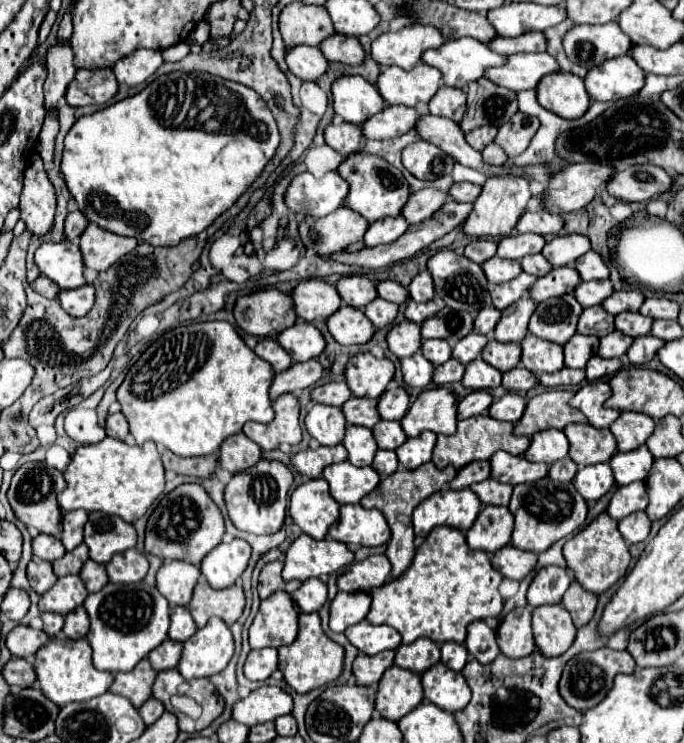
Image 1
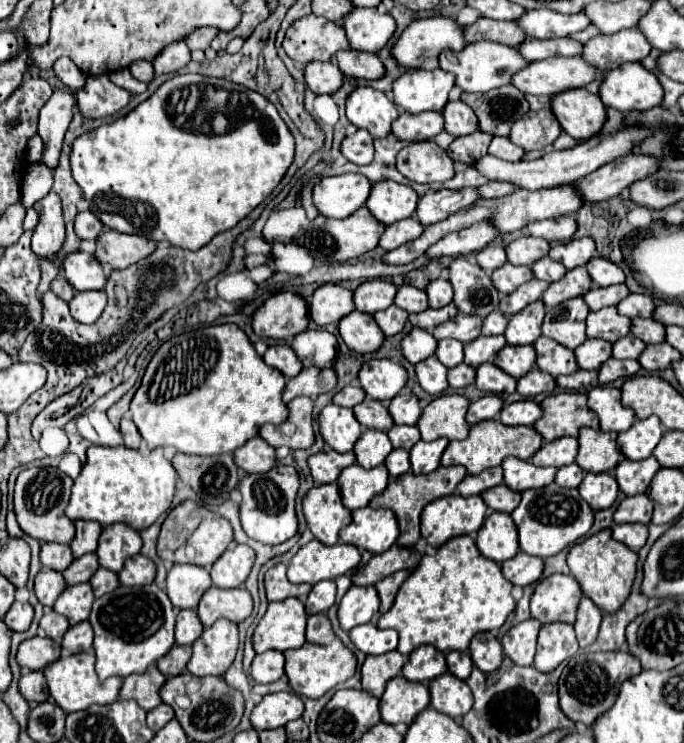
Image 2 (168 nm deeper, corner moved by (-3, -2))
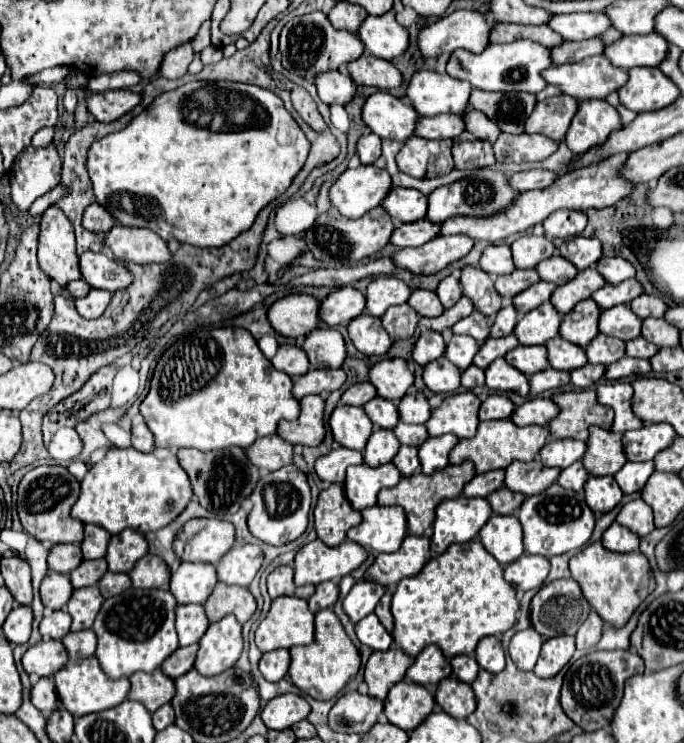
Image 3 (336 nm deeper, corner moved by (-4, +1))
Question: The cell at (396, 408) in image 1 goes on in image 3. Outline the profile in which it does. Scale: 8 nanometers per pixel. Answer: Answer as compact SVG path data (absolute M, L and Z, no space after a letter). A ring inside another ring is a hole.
M411 388L401 398L401 402L399 402L397 408L399 408L401 420L407 422L407 424L423 424L429 418L429 414L431 414L427 398L419 390L415 390L415 388Z

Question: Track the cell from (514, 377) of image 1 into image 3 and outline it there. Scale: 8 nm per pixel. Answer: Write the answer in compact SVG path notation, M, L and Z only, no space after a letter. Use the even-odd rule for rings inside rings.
M547 368L541 370L533 376L529 376L529 386L531 386L531 396L543 394L547 390L555 390L569 384L569 372L565 370L555 370L555 368Z

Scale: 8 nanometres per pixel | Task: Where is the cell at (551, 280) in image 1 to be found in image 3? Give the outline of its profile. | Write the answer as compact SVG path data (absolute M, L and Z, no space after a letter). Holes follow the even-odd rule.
M589 266L585 270L581 270L573 280L569 280L563 286L557 286L553 296L551 296L551 304L557 308L559 314L569 312L579 300L591 298L591 294L595 290L599 290L605 284L603 276L597 272L595 266Z

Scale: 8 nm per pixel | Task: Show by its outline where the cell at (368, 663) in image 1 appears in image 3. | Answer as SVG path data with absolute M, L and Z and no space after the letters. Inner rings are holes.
M397 646L385 652L373 652L365 666L365 682L369 686L369 696L383 700L389 688L405 678L407 668L413 664L411 656L405 656Z

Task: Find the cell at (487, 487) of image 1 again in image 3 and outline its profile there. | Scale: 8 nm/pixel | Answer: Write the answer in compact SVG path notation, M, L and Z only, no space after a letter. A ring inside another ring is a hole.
M505 486L487 496L487 502L491 504L495 514L515 514L517 508L523 504L523 500L525 500L523 494L513 492L513 490L505 488Z

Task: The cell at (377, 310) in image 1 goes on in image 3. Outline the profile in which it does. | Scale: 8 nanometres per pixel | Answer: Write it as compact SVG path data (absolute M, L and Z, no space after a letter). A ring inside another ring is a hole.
M399 304L387 308L387 312L381 316L383 328L389 332L393 340L407 340L413 336L415 326L417 326L419 314L409 308L409 304Z

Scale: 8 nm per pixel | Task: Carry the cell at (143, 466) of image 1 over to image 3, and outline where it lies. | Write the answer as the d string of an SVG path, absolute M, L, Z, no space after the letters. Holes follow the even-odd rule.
M109 448L105 458L89 468L81 482L81 494L71 508L71 516L97 524L109 534L125 528L139 530L141 534L167 526L191 498L191 484L185 470L177 464L169 448L155 448L153 452L137 452L135 448Z

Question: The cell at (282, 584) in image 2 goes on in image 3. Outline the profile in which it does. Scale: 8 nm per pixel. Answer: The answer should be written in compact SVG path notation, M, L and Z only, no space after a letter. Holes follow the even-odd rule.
M279 566L267 576L267 590L271 598L277 596L295 596L297 586L293 584L293 568L291 566Z

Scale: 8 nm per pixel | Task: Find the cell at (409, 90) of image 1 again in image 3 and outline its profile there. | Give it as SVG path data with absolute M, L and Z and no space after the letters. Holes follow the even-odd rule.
M419 70L413 74L405 94L419 116L437 116L445 112L463 114L471 92L469 82L451 78L449 74Z

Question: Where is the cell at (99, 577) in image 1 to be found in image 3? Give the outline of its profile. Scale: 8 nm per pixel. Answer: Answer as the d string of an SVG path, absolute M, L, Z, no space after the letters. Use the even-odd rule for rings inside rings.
M105 572L103 578L97 582L101 596L109 598L109 596L117 596L121 592L125 592L127 588L131 588L131 580L127 574L117 574L117 572Z

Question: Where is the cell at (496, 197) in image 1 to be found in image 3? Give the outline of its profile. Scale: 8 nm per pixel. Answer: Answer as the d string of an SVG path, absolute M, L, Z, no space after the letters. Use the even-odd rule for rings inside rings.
M463 234L437 236L419 248L403 248L393 256L393 262L399 268L411 270L413 274L435 274L447 264L467 256L473 246L475 240Z

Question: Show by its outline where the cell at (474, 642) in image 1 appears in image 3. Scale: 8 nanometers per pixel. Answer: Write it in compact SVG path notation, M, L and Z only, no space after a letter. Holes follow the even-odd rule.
M485 636L479 640L475 648L475 658L481 668L497 674L505 668L505 654L501 648L501 640L497 636Z

